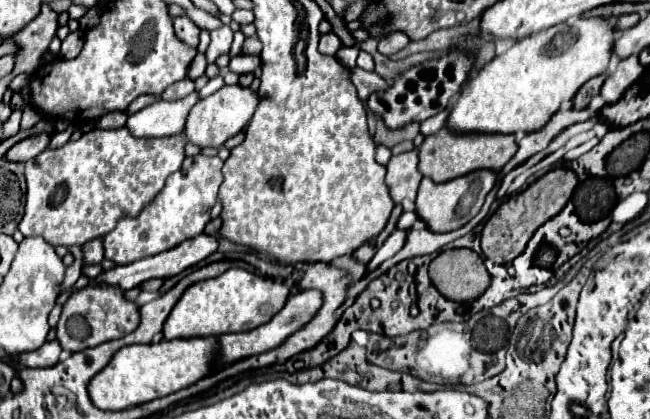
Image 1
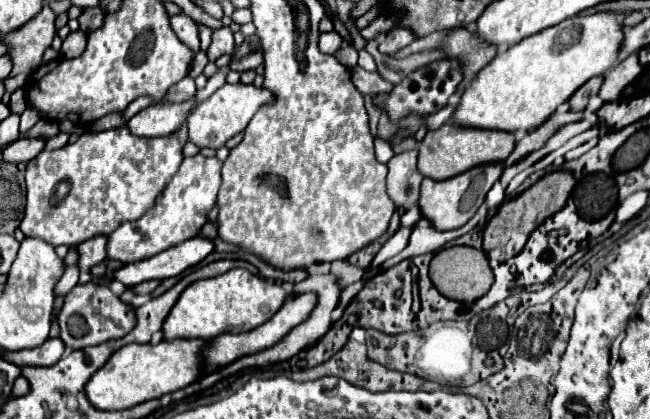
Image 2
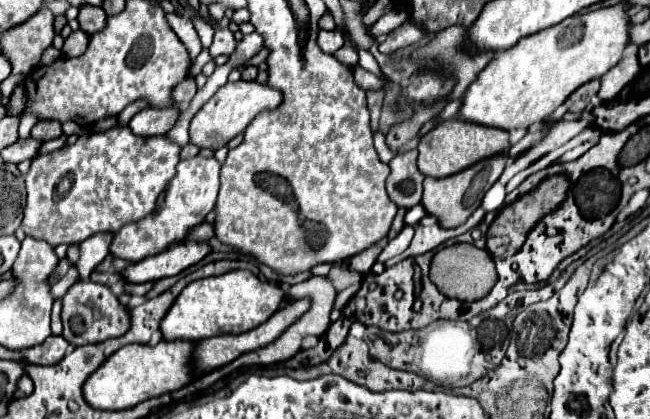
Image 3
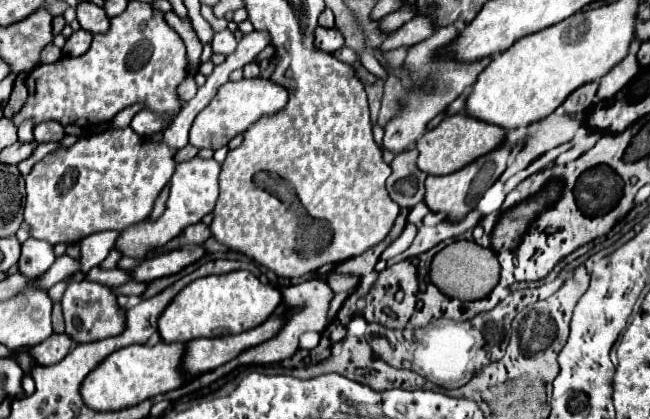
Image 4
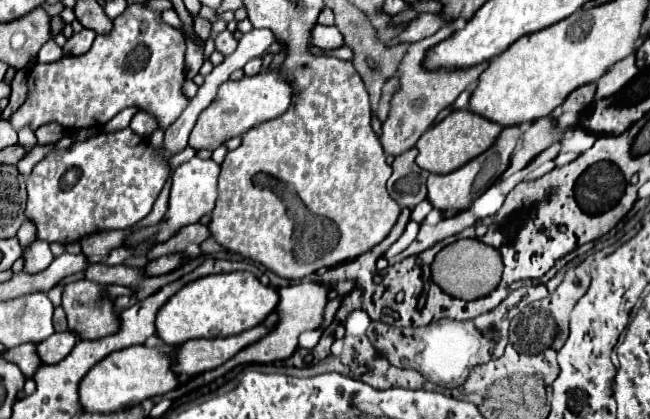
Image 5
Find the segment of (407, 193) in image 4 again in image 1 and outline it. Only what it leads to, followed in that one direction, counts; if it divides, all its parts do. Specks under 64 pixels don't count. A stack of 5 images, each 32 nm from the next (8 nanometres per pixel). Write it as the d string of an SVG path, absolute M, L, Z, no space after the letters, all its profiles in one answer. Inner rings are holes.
M410 150L398 156L392 156L388 162L386 184L390 188L390 198L396 204L412 204L416 202L418 186L422 174L416 168L418 164L418 150Z

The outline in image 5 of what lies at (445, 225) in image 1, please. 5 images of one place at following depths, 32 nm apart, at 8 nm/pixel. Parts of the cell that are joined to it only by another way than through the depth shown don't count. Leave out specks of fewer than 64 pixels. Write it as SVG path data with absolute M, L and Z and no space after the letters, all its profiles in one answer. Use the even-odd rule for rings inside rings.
M472 158L468 164L450 174L430 174L428 200L432 202L432 206L440 208L442 212L466 210L472 200L480 194L478 190L474 190L474 180L480 168L480 160Z

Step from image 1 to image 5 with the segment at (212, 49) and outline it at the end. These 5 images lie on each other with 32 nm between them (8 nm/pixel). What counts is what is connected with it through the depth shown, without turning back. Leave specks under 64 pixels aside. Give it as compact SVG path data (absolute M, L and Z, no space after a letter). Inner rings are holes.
M224 30L224 32L220 32L220 34L216 36L216 50L218 50L218 52L222 52L224 56L232 54L232 52L236 50L236 46L238 46L238 42L234 40L232 32Z

